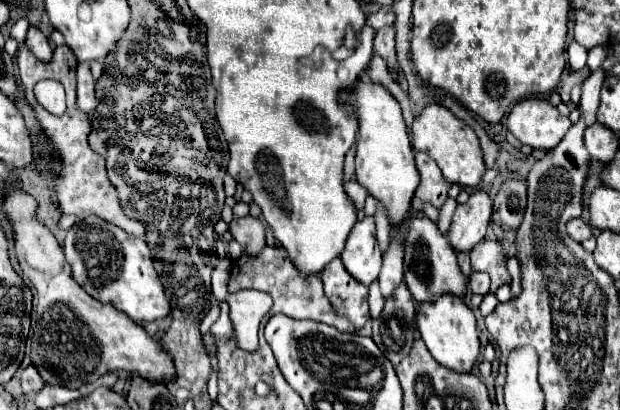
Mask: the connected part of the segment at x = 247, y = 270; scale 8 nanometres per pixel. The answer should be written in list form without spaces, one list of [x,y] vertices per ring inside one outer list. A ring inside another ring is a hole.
[[[266,245],[258,255],[244,253],[238,261],[234,261],[232,271],[230,271],[228,293],[236,293],[240,289],[258,289],[258,291],[268,293],[274,299],[270,313],[284,313],[294,319],[312,319],[312,321],[328,323],[328,325],[334,325],[338,331],[346,331],[346,333],[358,331],[356,327],[352,327],[352,323],[348,319],[334,313],[330,301],[324,295],[322,279],[318,275],[304,277],[304,275],[300,275],[300,271],[292,269],[292,261],[288,259],[288,253],[282,247]]]

